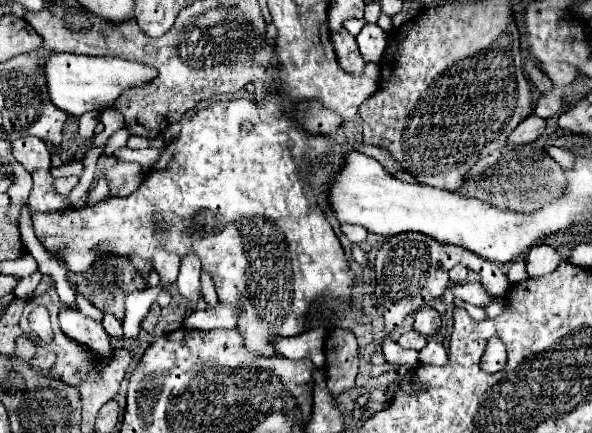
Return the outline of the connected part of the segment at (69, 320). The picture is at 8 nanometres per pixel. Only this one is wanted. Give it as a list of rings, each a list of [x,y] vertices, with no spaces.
[[[72,308],[60,310],[58,320],[60,320],[62,332],[70,340],[82,344],[84,348],[90,348],[90,352],[98,354],[98,358],[110,356],[112,344],[100,322],[94,322],[94,320],[82,316],[80,310],[72,310]]]

